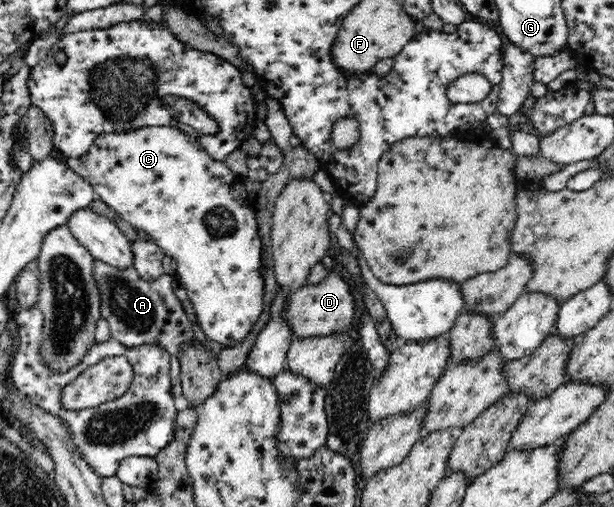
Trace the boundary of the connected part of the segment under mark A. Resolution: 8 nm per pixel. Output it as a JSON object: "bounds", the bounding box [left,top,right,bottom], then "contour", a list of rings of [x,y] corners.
{"bounds":[94,259,195,406],"contour":[[[98,259],[94,261],[94,282],[100,290],[101,317],[109,325],[112,339],[126,344],[127,348],[156,344],[168,351],[171,355],[169,374],[174,400],[176,400],[176,405],[181,406],[184,398],[178,355],[192,344],[195,338],[193,323],[175,295],[173,289],[175,278],[175,276],[163,274],[155,281],[148,282],[140,278],[134,267],[123,271],[102,263]]]}

